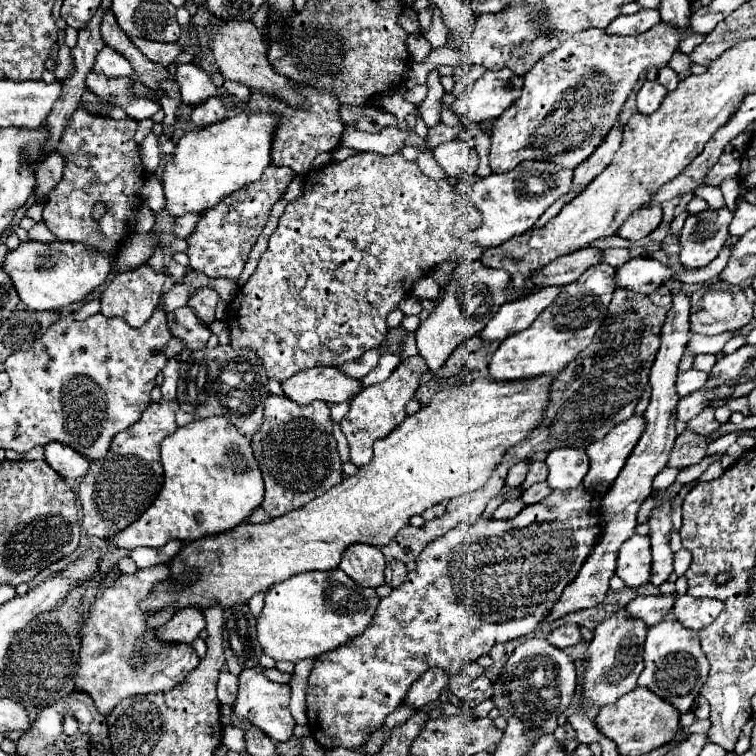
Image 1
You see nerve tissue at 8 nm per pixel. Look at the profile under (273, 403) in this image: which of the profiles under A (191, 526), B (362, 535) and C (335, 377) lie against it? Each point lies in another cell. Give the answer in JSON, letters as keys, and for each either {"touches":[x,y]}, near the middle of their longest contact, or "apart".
{"A":{"touches":[259,469]},"B":{"touches":[310,501]},"C":{"touches":[306,403]}}

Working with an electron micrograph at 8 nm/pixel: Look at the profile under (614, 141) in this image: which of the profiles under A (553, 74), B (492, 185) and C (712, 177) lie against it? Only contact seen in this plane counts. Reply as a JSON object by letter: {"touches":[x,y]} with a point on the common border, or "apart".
{"A":{"touches":[597,147]},"B":{"touches":[571,180]},"C":"apart"}

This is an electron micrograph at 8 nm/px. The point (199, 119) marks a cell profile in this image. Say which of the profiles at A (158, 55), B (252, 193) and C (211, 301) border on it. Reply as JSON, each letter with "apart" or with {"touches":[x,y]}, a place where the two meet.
{"A":"apart","B":"apart","C":"apart"}

